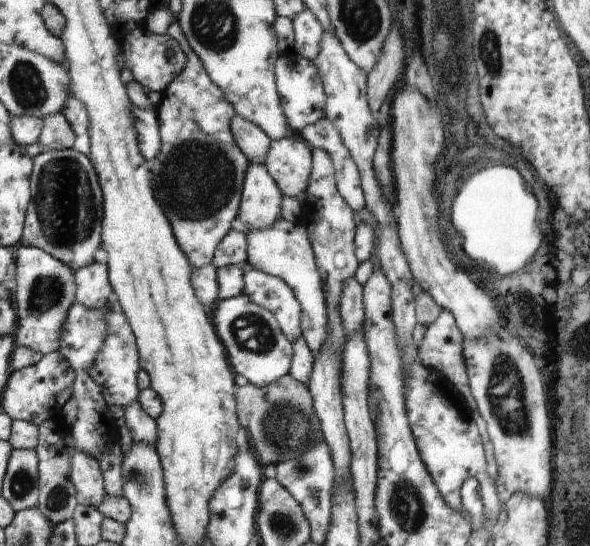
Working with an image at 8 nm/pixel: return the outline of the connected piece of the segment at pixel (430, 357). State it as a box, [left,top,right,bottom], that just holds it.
[418,311,499,480]

